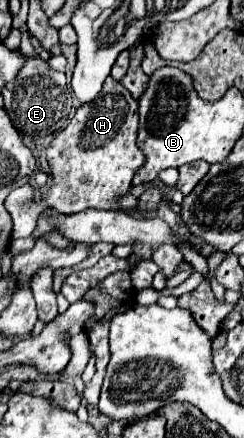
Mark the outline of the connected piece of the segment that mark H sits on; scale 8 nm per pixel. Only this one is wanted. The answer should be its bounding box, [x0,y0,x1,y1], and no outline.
[47,77,145,209]

